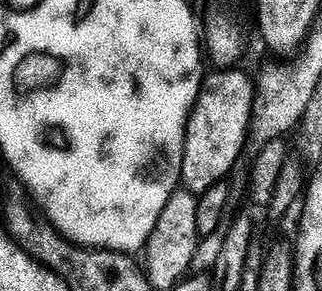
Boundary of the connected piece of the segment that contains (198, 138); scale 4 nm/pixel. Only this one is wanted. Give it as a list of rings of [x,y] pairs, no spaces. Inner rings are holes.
[[[227,69],[219,73],[223,75],[215,75],[212,79],[210,76],[187,119],[181,183],[197,197],[222,184],[227,179],[226,175],[234,169],[235,162],[244,154],[251,111],[254,109],[256,84],[251,75],[249,77],[239,70]]]

